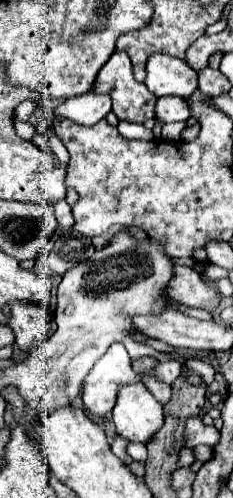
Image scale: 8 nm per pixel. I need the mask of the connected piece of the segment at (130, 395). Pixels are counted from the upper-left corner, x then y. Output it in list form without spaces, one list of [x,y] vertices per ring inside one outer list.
[[[120,385],[114,405],[116,433],[128,441],[148,443],[154,431],[164,423],[162,403],[142,385]]]

